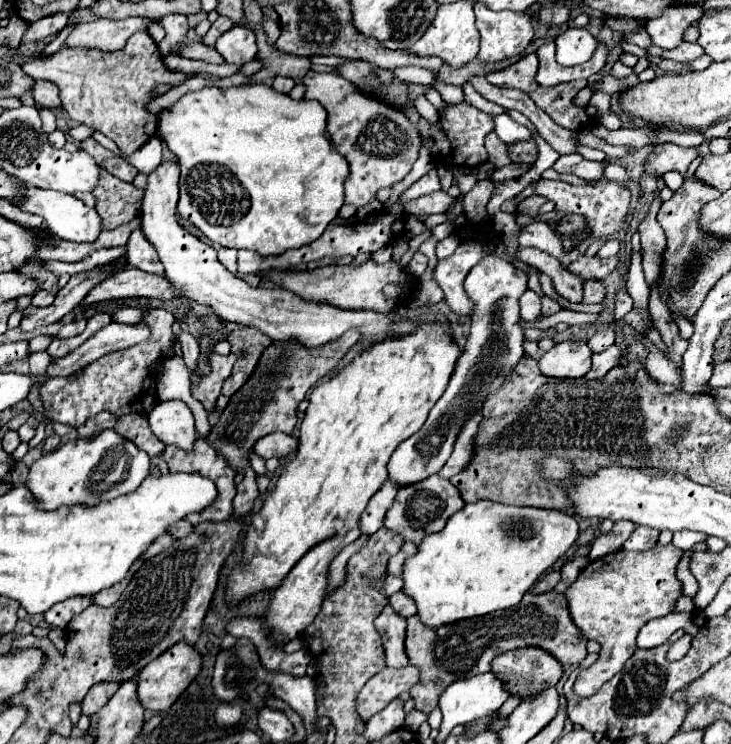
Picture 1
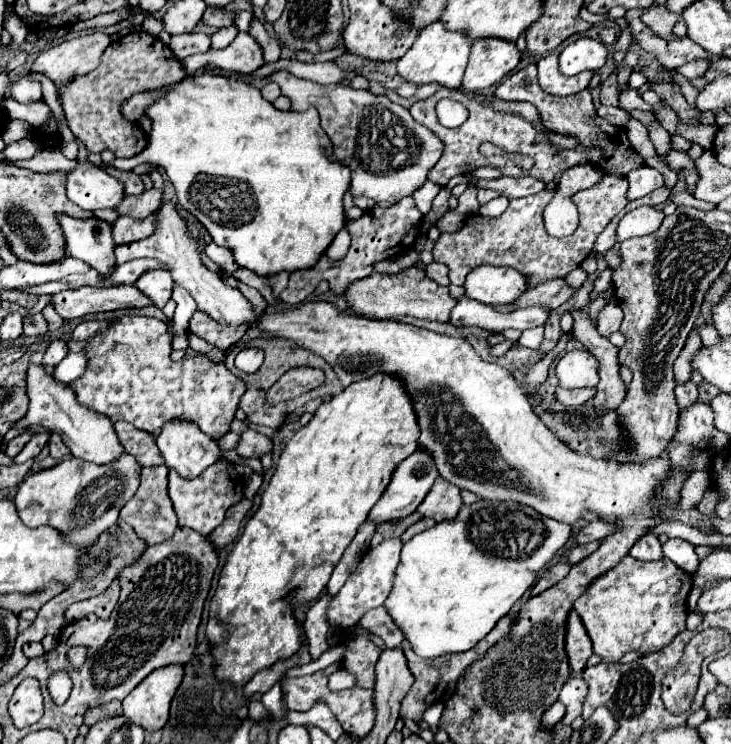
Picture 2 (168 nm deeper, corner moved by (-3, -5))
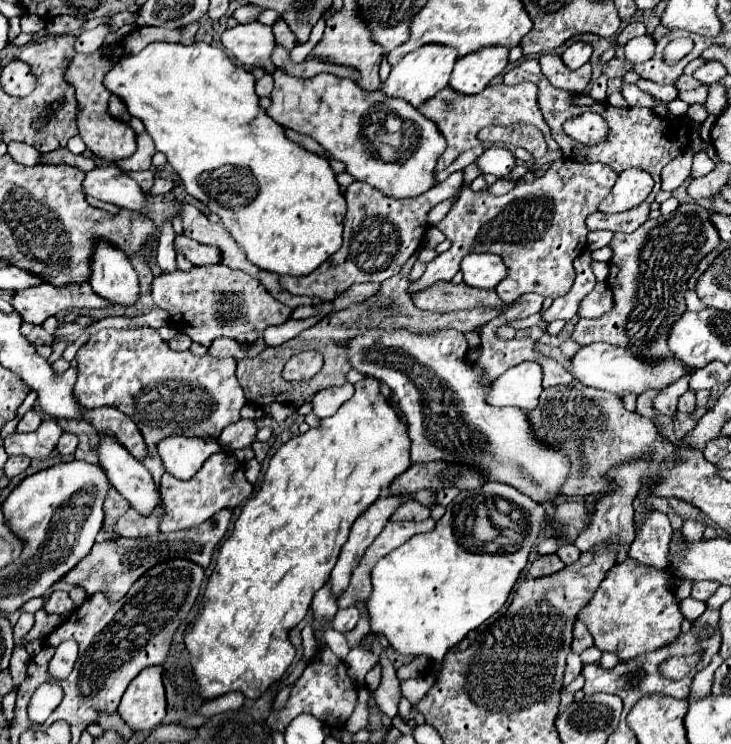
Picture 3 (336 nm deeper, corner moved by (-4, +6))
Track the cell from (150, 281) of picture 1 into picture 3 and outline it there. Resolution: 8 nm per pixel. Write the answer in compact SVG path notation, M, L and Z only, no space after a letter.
M41 283L29 289L15 291L11 299L13 309L21 315L25 323L41 325L47 317L59 315L69 309L85 307L85 309L103 309L109 305L103 297L93 293L91 285L67 285L65 289L57 289L49 283Z

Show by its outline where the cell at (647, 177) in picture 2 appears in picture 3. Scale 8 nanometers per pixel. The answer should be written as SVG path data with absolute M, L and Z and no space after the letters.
M627 169L617 177L617 183L613 185L609 197L605 197L605 201L601 201L599 211L605 215L611 213L621 213L621 211L629 211L633 207L637 207L639 203L643 203L647 199L647 195L651 193L651 175L643 169Z

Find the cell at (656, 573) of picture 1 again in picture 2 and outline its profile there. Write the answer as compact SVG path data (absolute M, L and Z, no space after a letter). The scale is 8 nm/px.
M624 556L614 568L588 584L584 594L574 602L574 608L592 640L594 654L606 664L618 664L618 660L632 650L640 650L642 654L662 650L686 628L686 598L690 588L692 576L670 558L644 562Z

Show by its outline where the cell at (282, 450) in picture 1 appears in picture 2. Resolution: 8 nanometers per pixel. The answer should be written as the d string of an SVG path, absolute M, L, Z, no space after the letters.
M246 430L238 442L238 454L244 458L260 458L264 454L272 454L272 448L272 440L256 430Z

